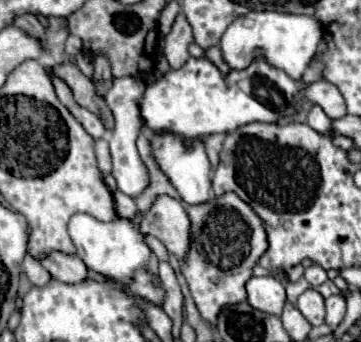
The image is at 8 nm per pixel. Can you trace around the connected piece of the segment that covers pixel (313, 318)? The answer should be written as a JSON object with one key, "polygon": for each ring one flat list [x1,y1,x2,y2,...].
{"polygon":[[307,290,299,296,295,302,295,308,309,320,313,326,321,326,325,320,325,306,323,306,323,296,315,290]]}

